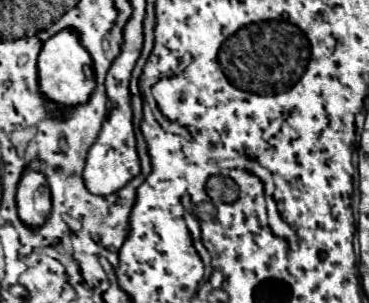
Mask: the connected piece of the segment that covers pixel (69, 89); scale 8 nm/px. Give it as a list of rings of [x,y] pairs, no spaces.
[[[63,28],[55,36],[51,36],[37,58],[39,66],[39,90],[47,94],[51,100],[59,102],[63,108],[83,104],[89,100],[93,88],[95,88],[95,72],[93,72],[93,60],[85,46],[81,44],[79,32],[73,28]]]

